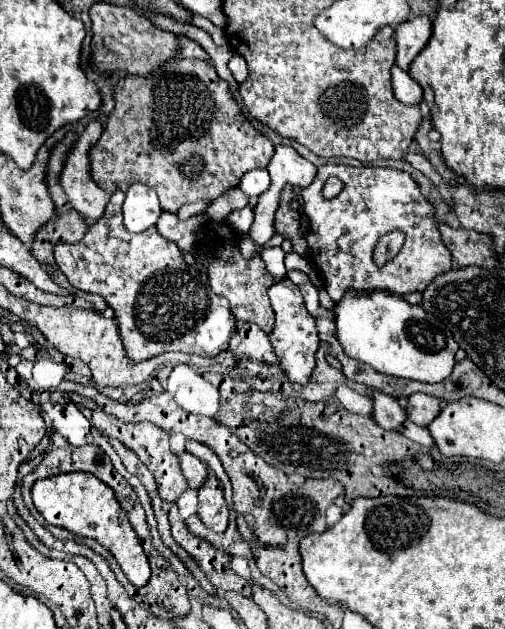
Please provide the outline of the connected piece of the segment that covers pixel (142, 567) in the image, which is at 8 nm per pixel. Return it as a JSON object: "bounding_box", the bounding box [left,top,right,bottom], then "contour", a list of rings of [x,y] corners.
{"bounding_box":[32,473,150,587],"contour":[[[62,473],[46,479],[38,479],[32,487],[32,501],[38,513],[56,527],[70,529],[76,535],[96,539],[102,543],[118,561],[128,581],[142,587],[150,579],[150,565],[142,549],[140,537],[134,533],[126,511],[114,497],[114,491],[90,473]]]}

